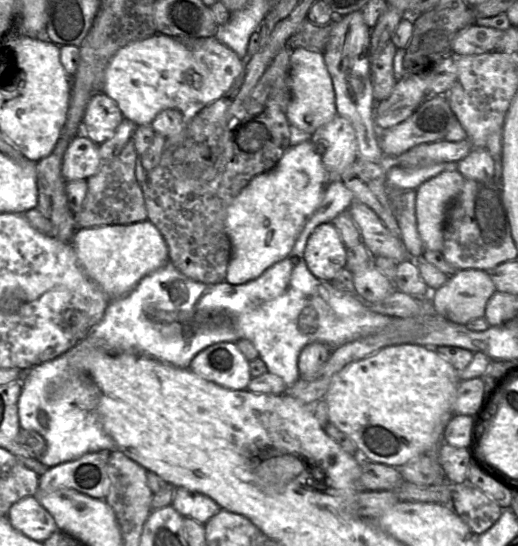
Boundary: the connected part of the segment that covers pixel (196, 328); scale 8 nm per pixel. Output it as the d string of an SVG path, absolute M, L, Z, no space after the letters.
M341 180L330 182L325 190L323 200L317 210L311 215L311 217L306 221L300 235L298 236L291 252L283 260L277 262L276 264L269 267L266 271L262 273L258 278L248 281L244 284L233 285L229 282L223 281L216 284L205 284L201 282L194 281L184 274L182 274L171 261L165 264L163 267L157 269L151 274L145 276L141 281L127 294L111 300L109 306L102 320L91 330L91 332L86 336L79 345L82 348L96 348L109 353L128 353L128 352L143 352L154 358L157 358L163 362L171 364L179 368L188 368L192 359L203 349L219 343L219 342L237 342L241 339L247 339L251 341L254 347L259 353L259 357L264 361L268 368L268 372L276 374L283 379L287 386L291 386L299 379L299 368L298 359L302 349L313 342L321 342L328 345L330 348L334 349L340 347L344 344L356 341L358 339L364 338L371 334L380 332L386 326L388 326L394 318L388 315L383 315L372 311L368 304L361 301L355 294L346 294L336 290L330 282L320 280L316 278L308 269L305 262L304 253L308 238L312 232L323 223L331 223L340 213L346 211L354 203L353 193L344 185Z

